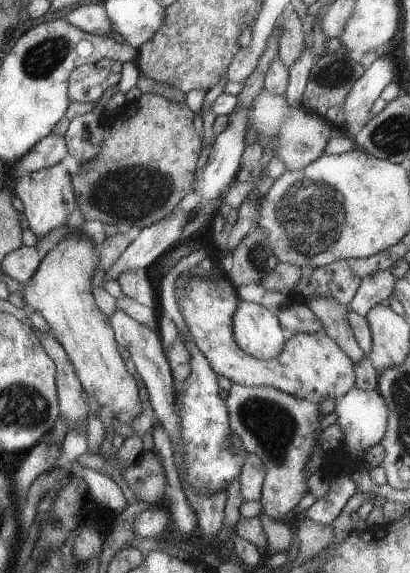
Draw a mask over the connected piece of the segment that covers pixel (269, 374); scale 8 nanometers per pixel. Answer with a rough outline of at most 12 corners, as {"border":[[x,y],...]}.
{"border":[[223,275],[180,276],[176,302],[217,375],[320,404],[354,387],[352,359],[323,331],[274,360],[234,338],[243,294]]}

